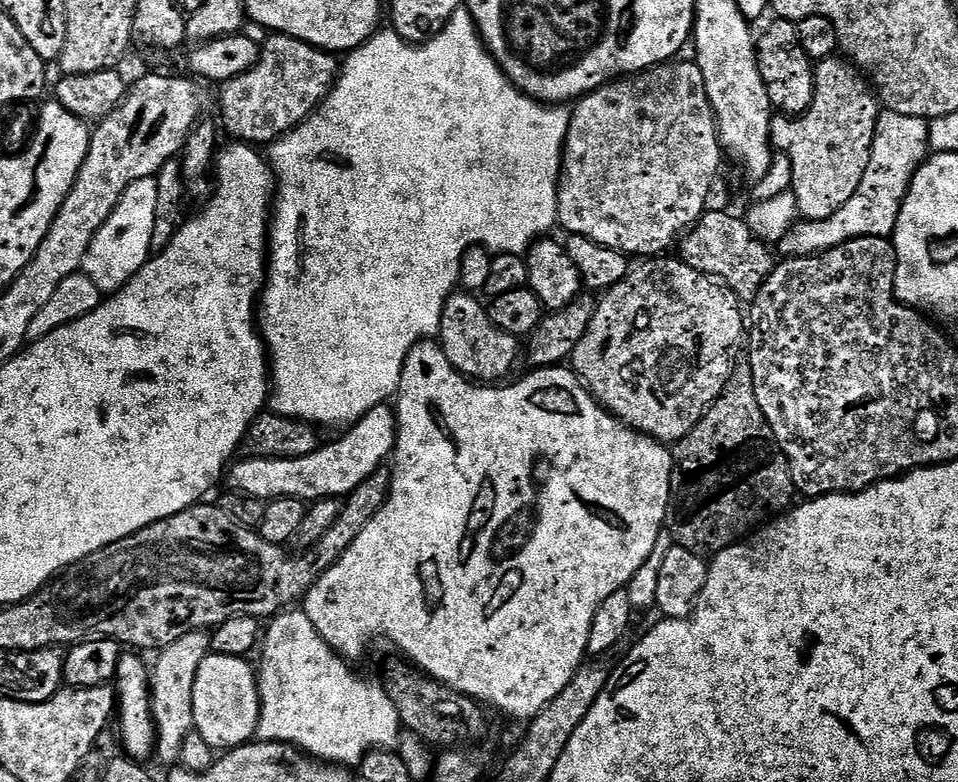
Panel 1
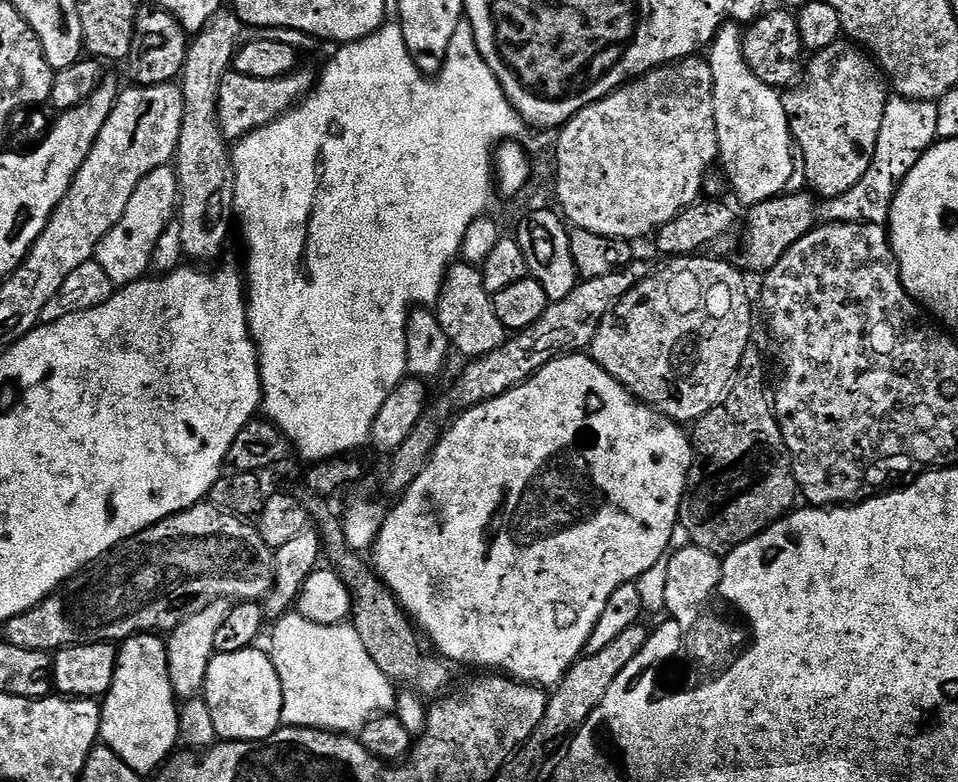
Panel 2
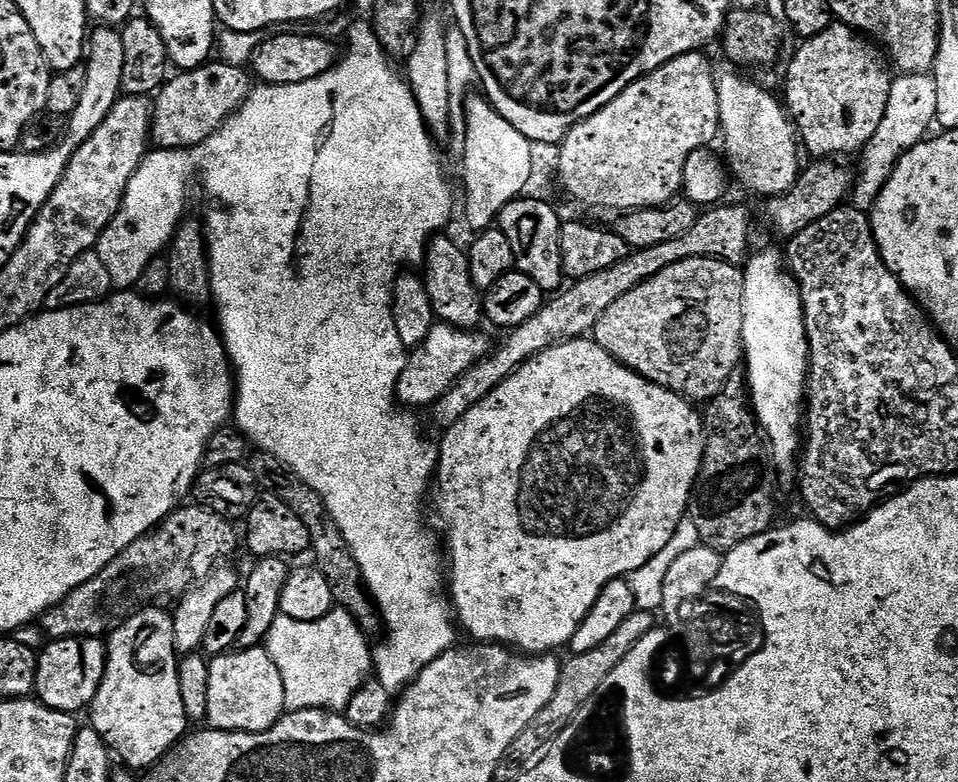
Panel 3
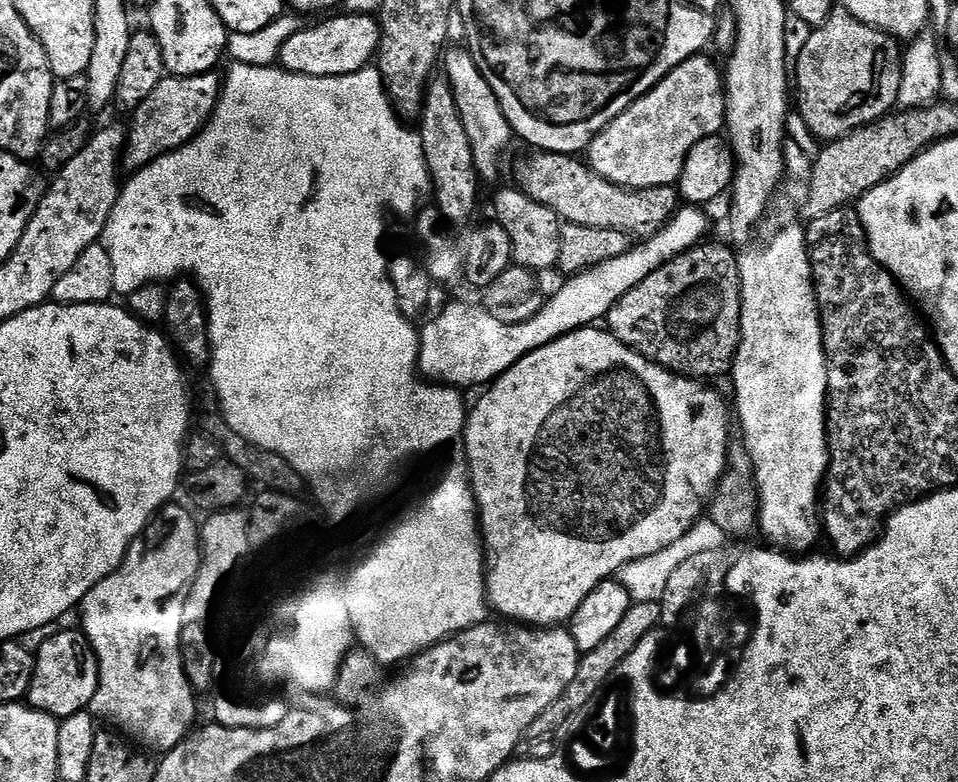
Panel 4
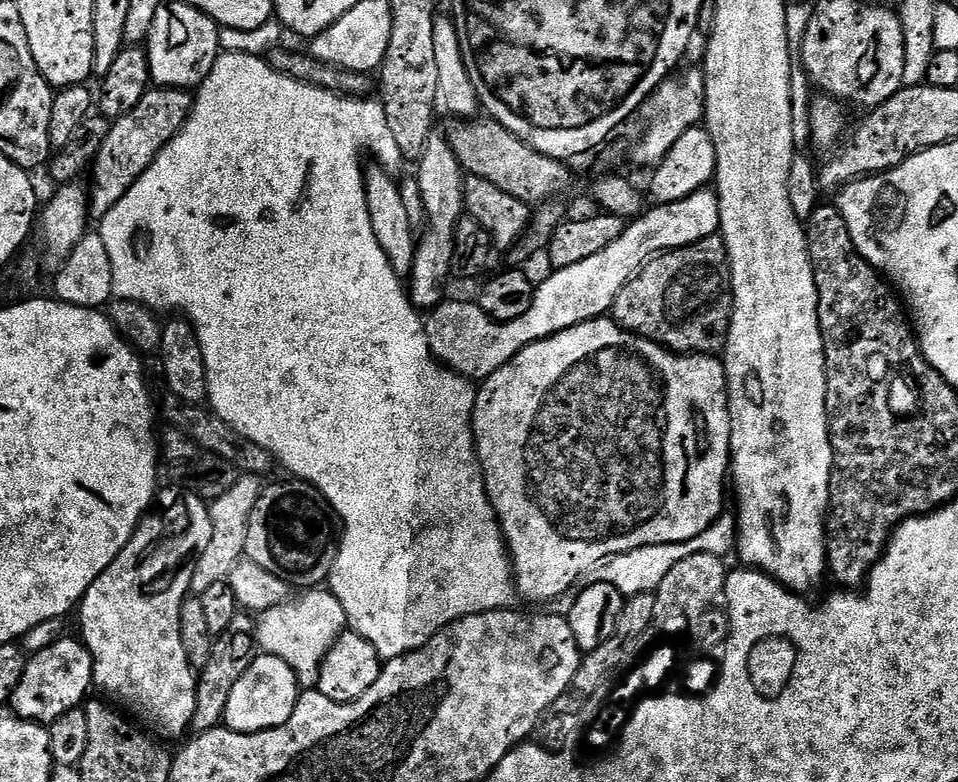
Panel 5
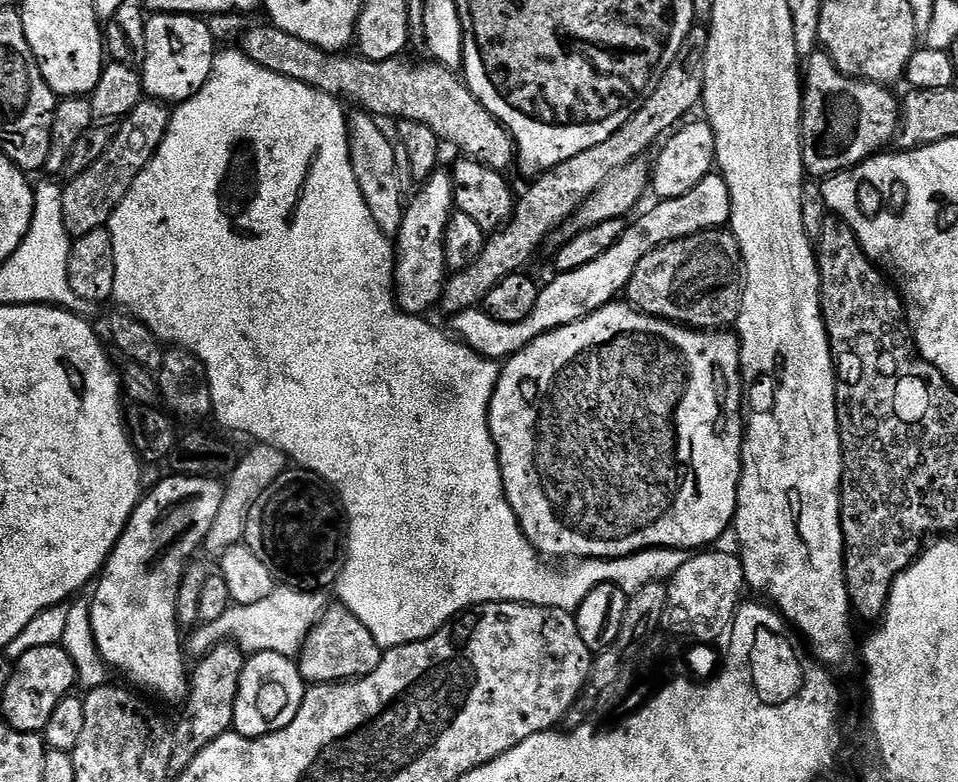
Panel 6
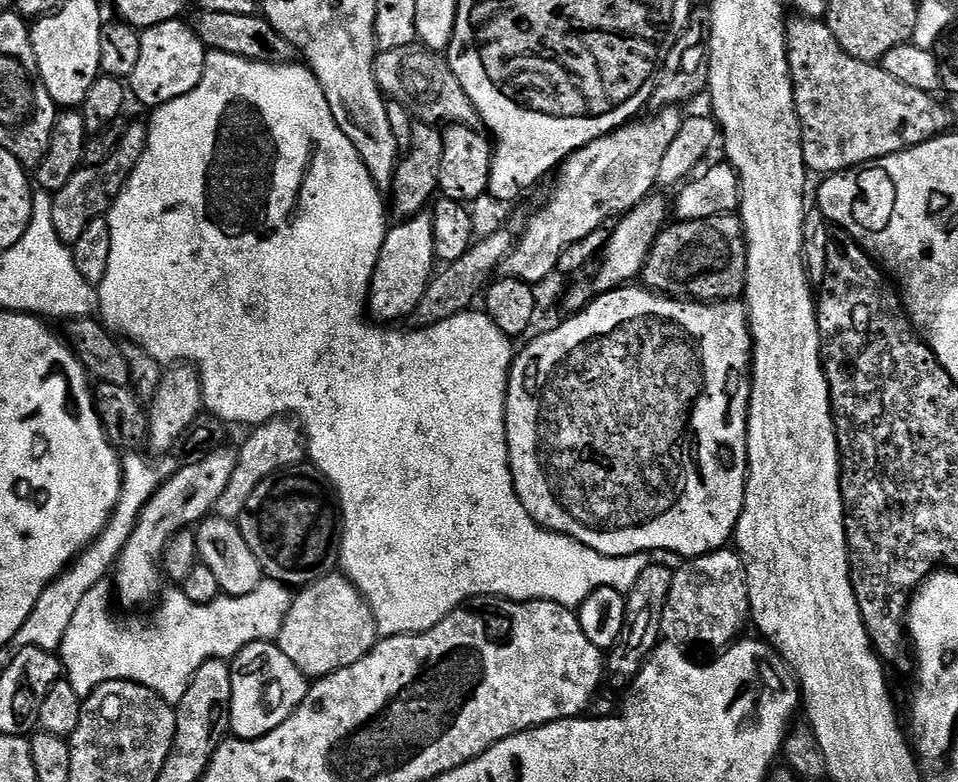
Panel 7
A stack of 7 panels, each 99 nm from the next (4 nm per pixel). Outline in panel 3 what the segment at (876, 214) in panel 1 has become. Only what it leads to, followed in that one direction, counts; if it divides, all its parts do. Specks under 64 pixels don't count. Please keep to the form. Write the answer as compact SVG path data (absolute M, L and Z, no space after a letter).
M903 73L893 79L886 114L878 124L874 138L860 152L860 172L857 171L852 191L855 207L869 211L876 204L877 195L896 168L897 162L929 135L928 130L936 121L937 108L938 84L931 73Z

